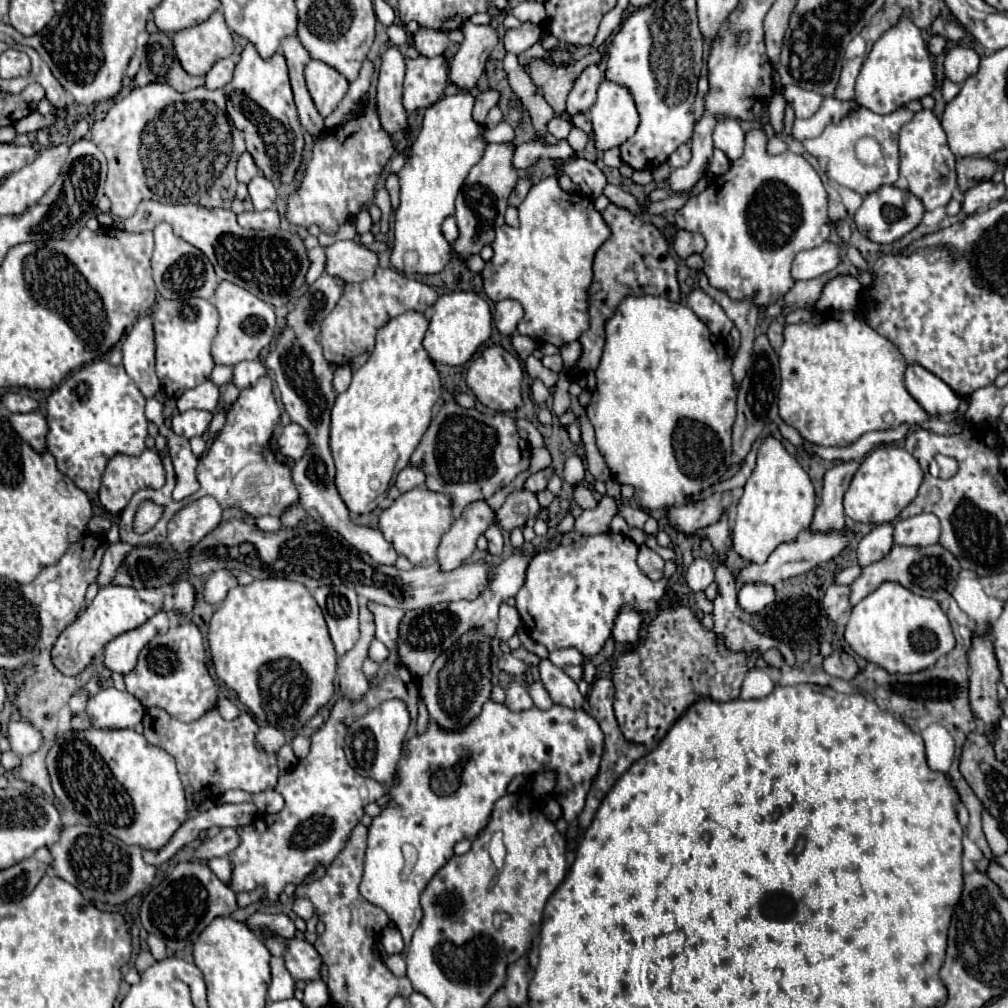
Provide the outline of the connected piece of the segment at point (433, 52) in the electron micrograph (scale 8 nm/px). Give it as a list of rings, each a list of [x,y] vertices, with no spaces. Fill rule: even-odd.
[[[419,28],[413,36],[413,44],[415,44],[415,50],[421,54],[421,56],[439,56],[445,52],[447,44],[449,44],[449,38],[447,38],[447,32],[441,32],[441,30],[423,30]]]

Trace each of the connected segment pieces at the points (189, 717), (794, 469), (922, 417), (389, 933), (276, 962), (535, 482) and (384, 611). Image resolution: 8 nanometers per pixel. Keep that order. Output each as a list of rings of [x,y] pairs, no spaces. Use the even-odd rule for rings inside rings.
[[[191,622],[169,628],[167,634],[155,636],[141,652],[135,670],[125,674],[127,692],[145,708],[157,706],[181,722],[193,722],[215,706],[217,686],[205,668],[203,636]]]
[[[771,434],[757,450],[757,464],[745,482],[745,492],[737,502],[733,528],[733,550],[747,562],[763,564],[783,542],[793,542],[801,530],[811,526],[815,510],[815,490],[801,464]]]
[[[837,312],[835,318],[817,314],[811,322],[785,326],[785,342],[779,350],[779,368],[781,368],[781,388],[779,388],[779,416],[799,430],[799,434],[819,446],[845,446],[855,442],[865,432],[889,430],[901,424],[919,426],[931,418],[941,418],[946,422],[958,419],[956,412],[931,416],[919,402],[907,392],[903,374],[907,368],[905,358],[899,350],[883,336],[879,336],[871,326],[867,326],[859,314]]]
[[[393,922],[383,928],[381,944],[383,944],[387,954],[399,954],[403,950],[403,938],[401,938],[401,934],[399,934],[399,930],[397,930],[397,926]]]
[[[273,958],[271,960],[271,984],[269,984],[269,990],[267,990],[269,1000],[271,1002],[287,1000],[287,998],[293,996],[293,988],[295,988],[295,980],[285,970],[283,960],[281,958]]]
[[[545,468],[545,470],[541,470],[541,472],[531,474],[531,476],[525,480],[523,490],[529,490],[529,492],[533,492],[533,494],[541,492],[543,488],[547,488],[547,482],[549,482],[549,478],[551,478],[551,472],[553,472],[553,468]]]
[[[369,602],[369,608],[375,614],[377,640],[381,640],[389,650],[393,650],[395,642],[399,640],[399,622],[403,620],[405,612],[399,608],[389,608],[373,602]]]

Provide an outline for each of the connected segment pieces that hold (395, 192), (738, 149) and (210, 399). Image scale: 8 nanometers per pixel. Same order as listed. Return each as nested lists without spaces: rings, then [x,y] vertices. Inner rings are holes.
[[[389,174],[389,178],[387,178],[387,192],[391,196],[393,210],[397,210],[399,208],[399,176],[397,174]]]
[[[719,118],[713,132],[713,140],[715,140],[715,146],[723,150],[729,160],[735,160],[743,154],[743,138],[745,138],[745,132],[739,126],[737,118]]]
[[[207,380],[191,390],[185,390],[181,394],[181,398],[177,400],[177,408],[179,412],[191,410],[191,408],[199,408],[199,410],[217,410],[219,404],[219,396],[221,390],[217,384],[213,384],[213,380]]]

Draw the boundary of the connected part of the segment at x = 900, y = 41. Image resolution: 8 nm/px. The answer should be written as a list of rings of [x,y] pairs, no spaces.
[[[903,16],[897,22],[897,26],[889,28],[875,42],[873,50],[863,62],[863,68],[857,76],[855,100],[859,102],[859,106],[869,108],[877,114],[891,114],[913,100],[921,100],[923,96],[929,96],[933,88],[935,88],[935,74],[921,30],[913,22],[909,22],[907,16]]]

